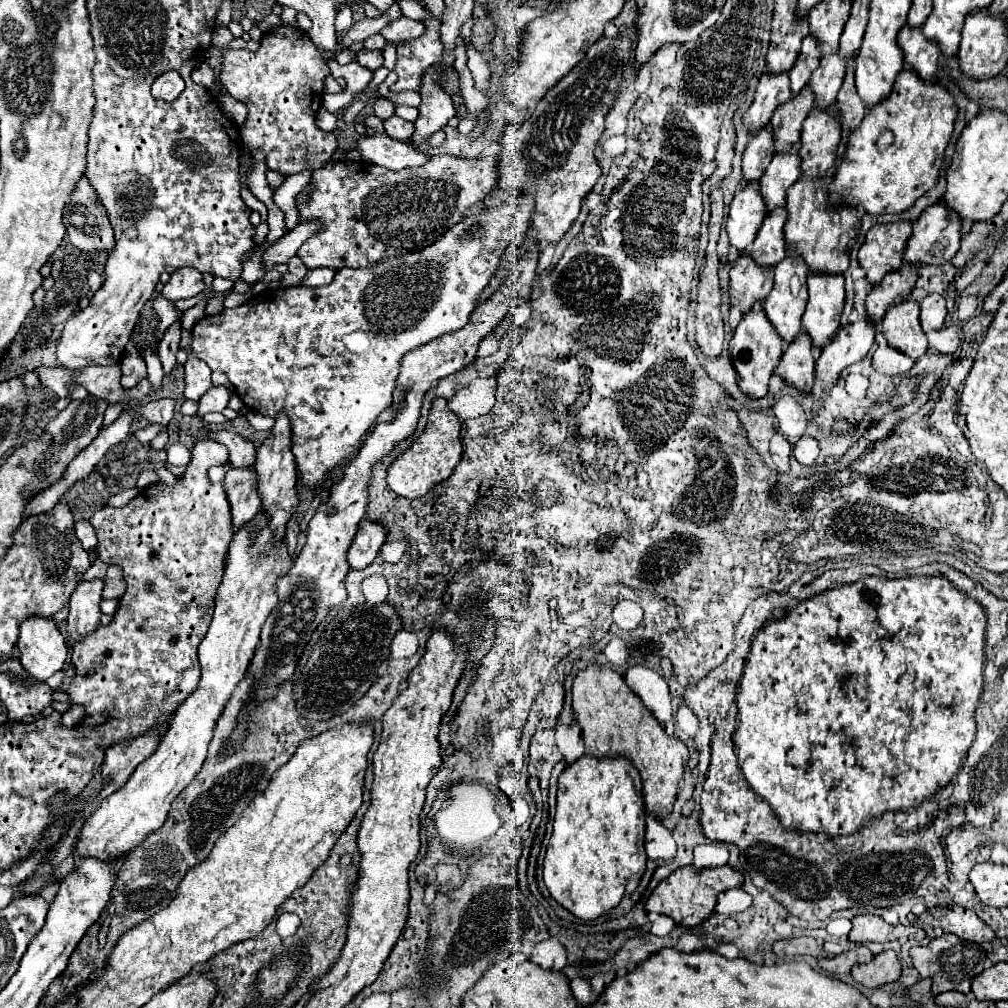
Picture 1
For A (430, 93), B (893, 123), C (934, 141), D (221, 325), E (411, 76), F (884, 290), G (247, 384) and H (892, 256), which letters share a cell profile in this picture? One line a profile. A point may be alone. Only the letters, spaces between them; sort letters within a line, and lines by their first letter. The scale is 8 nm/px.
A
B C
D G
E
F
H

